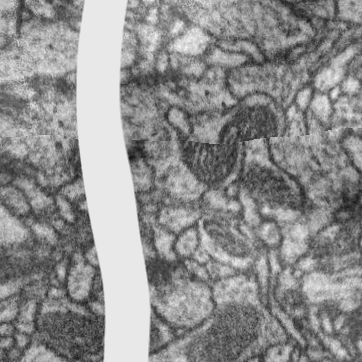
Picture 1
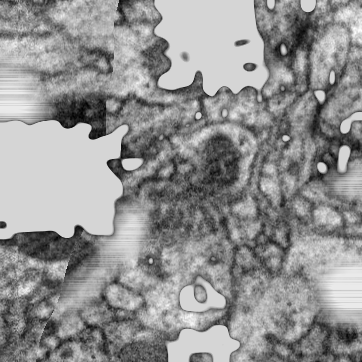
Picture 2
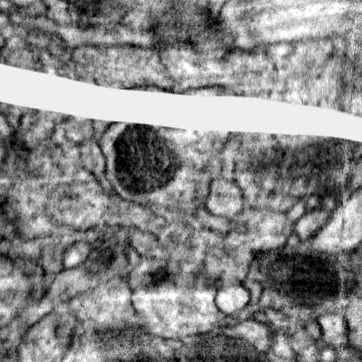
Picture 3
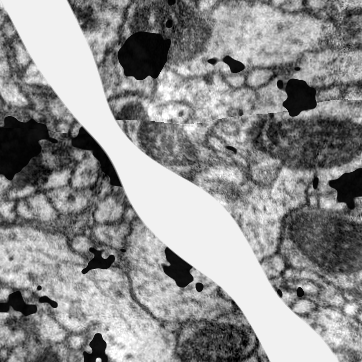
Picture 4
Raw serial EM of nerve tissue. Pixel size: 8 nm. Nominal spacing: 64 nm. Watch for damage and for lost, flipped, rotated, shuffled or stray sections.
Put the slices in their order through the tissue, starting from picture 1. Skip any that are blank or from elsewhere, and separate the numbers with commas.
1, 3, 4, 2

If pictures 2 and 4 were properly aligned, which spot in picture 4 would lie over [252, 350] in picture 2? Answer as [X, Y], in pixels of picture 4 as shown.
[114, 336]

